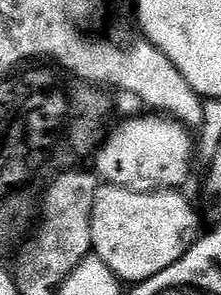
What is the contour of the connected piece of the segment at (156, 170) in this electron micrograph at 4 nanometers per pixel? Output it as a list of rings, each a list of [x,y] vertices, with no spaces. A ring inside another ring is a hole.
[[[146,113],[139,119],[126,119],[118,128],[107,134],[105,142],[96,152],[98,159],[97,174],[107,184],[127,187],[130,191],[168,191],[181,188],[182,182],[190,175],[190,158],[194,155],[194,143],[190,140],[191,132],[176,119],[162,113]]]

